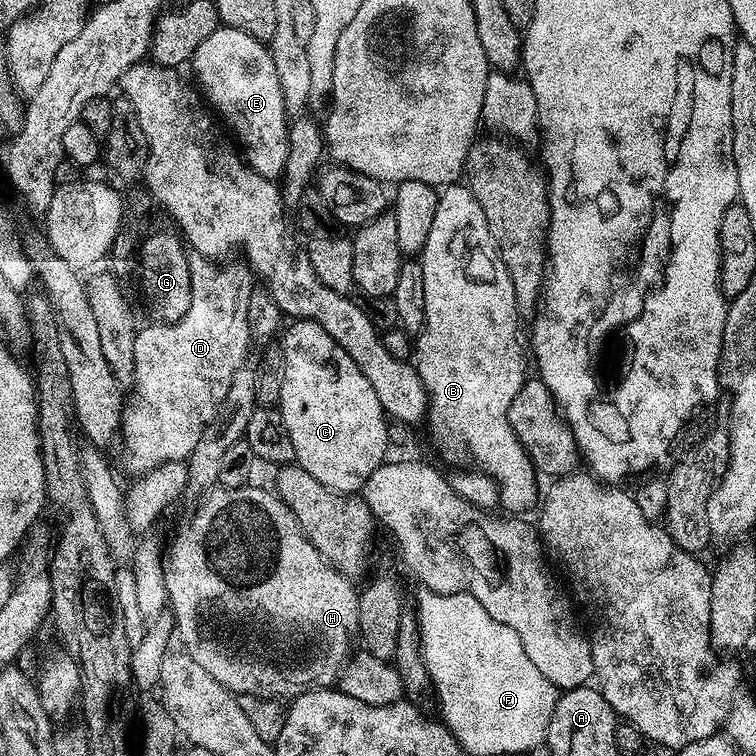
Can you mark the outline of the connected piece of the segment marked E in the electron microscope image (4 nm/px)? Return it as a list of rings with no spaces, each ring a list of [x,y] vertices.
[[[218,26],[214,34],[198,46],[190,68],[196,71],[195,83],[203,99],[221,121],[224,119],[236,131],[246,163],[262,174],[262,178],[279,181],[286,166],[290,113],[284,104],[269,45],[237,28]]]

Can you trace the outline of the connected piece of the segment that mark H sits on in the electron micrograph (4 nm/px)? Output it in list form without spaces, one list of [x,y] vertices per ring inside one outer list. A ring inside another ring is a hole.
[[[216,486],[199,501],[196,513],[189,524],[184,524],[176,532],[176,540],[166,544],[166,555],[163,557],[165,588],[168,591],[170,611],[175,619],[175,631],[182,648],[194,658],[203,670],[212,678],[216,678],[222,686],[235,694],[243,696],[258,696],[261,698],[295,698],[313,688],[327,688],[337,683],[338,677],[344,671],[350,660],[348,651],[352,648],[355,636],[359,633],[358,596],[359,589],[349,577],[343,576],[335,566],[325,560],[323,554],[308,541],[294,514],[285,506],[279,496],[264,488],[228,488]],[[215,530],[220,536],[220,572],[208,572],[208,560],[204,560],[204,536]]]

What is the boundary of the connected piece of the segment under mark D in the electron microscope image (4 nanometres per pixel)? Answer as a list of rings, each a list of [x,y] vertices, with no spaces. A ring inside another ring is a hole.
[[[193,255],[191,257],[192,270],[192,290],[190,295],[190,308],[186,310],[182,318],[172,323],[149,323],[149,328],[141,327],[137,331],[134,338],[134,389],[136,393],[133,394],[132,400],[130,396],[130,403],[125,407],[122,413],[122,440],[124,436],[124,448],[128,453],[124,456],[124,464],[129,468],[133,474],[141,474],[154,470],[155,467],[161,466],[162,463],[174,462],[175,460],[187,461],[195,446],[198,445],[198,440],[202,437],[202,432],[213,421],[217,419],[216,411],[223,406],[224,400],[229,399],[229,392],[233,388],[233,380],[236,379],[240,368],[244,364],[244,355],[248,352],[248,344],[252,340],[251,332],[247,328],[247,306],[250,305],[251,294],[254,291],[254,273],[247,263],[240,262],[240,264],[228,264],[232,262],[213,262],[206,256]]]

